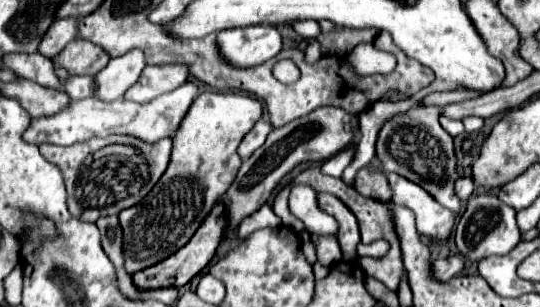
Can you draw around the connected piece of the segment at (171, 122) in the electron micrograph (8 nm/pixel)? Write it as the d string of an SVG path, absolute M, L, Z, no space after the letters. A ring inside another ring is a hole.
M185 83L179 89L157 97L155 101L147 105L139 105L133 101L111 101L103 103L95 97L81 99L81 101L69 101L67 107L63 107L57 115L51 117L37 117L31 119L31 125L27 127L27 133L23 133L23 139L33 145L41 143L53 143L53 145L73 145L87 141L91 137L109 137L109 135L131 135L145 143L157 143L163 137L173 137L179 129L183 117L187 115L193 99L197 95L197 87L193 83Z

